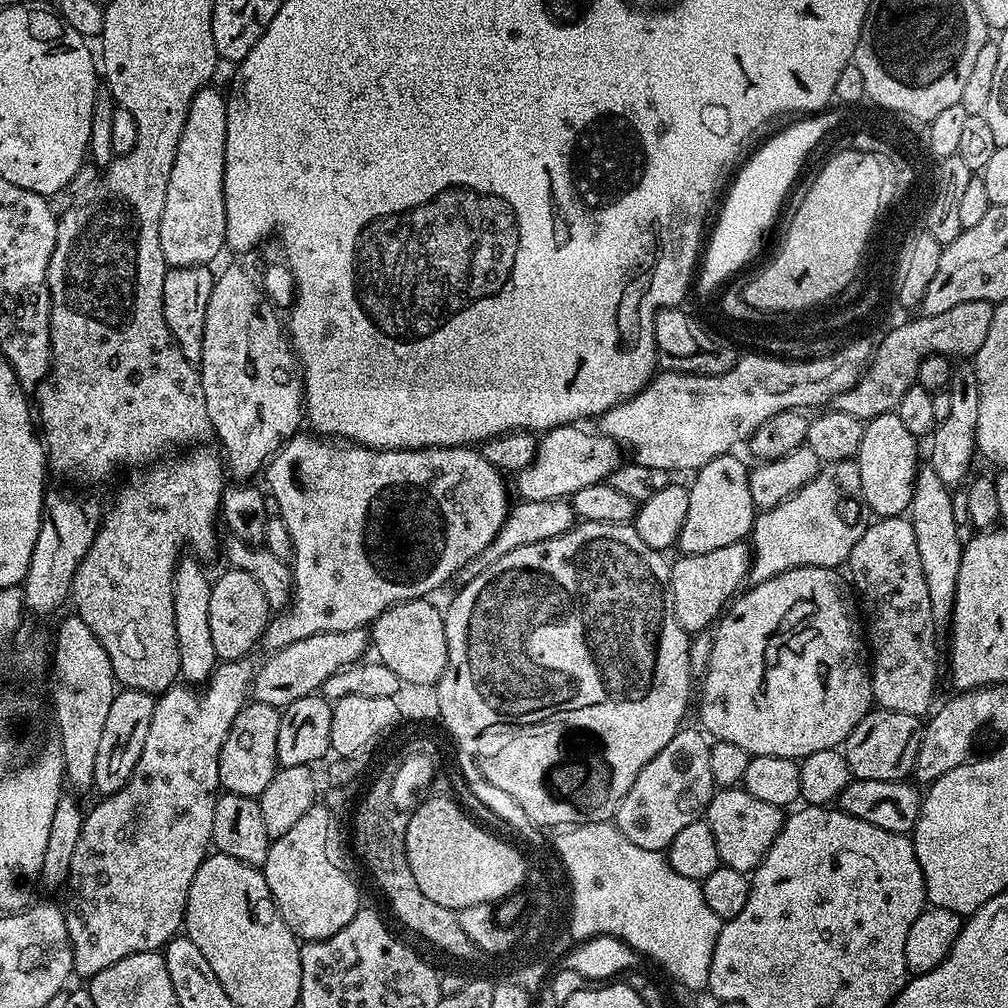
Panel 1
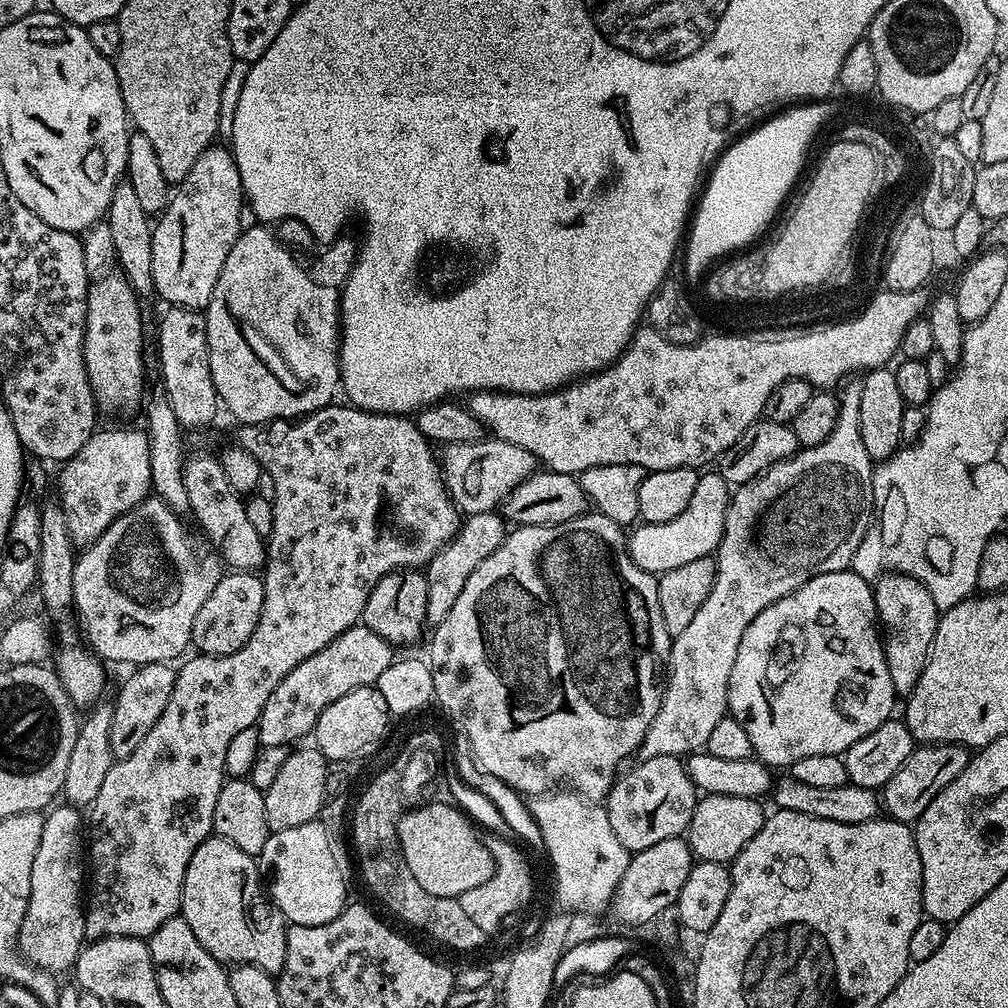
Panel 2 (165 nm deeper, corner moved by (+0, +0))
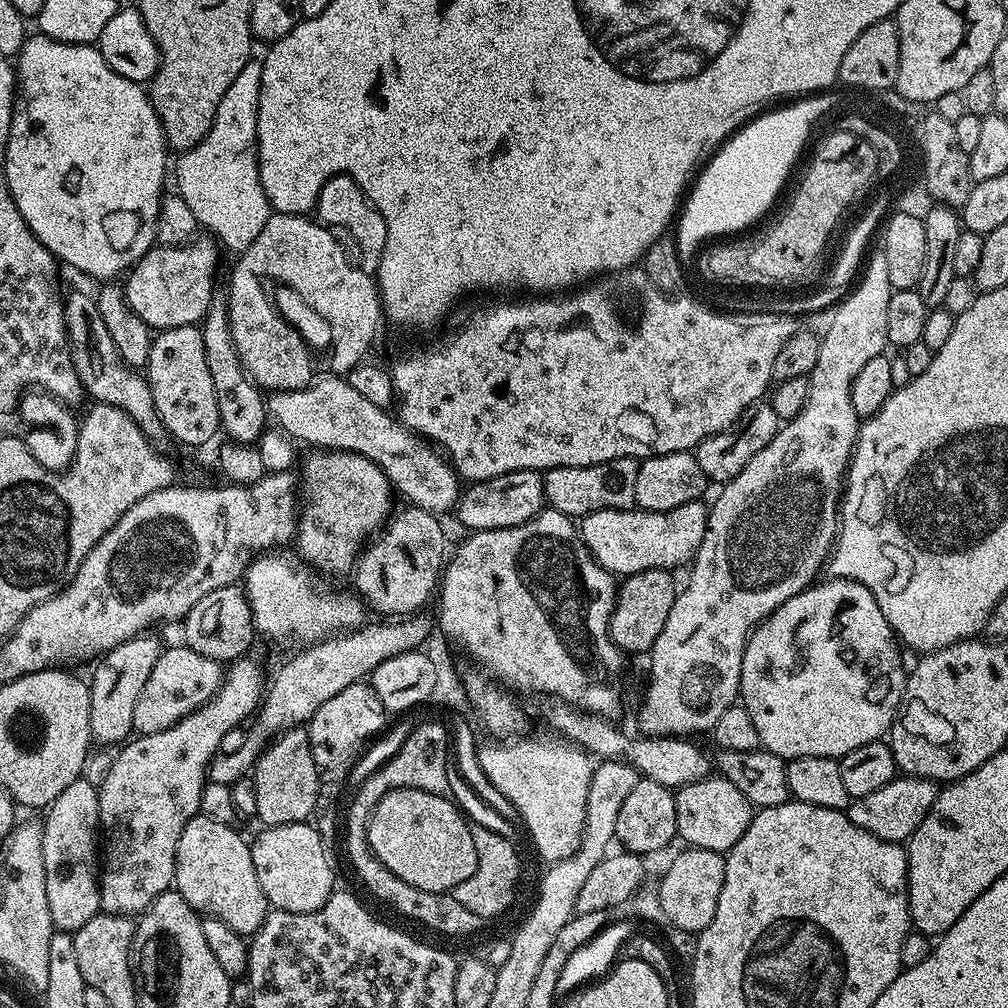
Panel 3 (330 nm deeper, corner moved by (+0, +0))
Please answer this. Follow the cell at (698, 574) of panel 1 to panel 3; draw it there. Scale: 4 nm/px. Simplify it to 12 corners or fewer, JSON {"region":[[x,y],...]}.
{"region":[[666,568],[619,581],[608,623],[621,652],[647,653],[678,584]]}

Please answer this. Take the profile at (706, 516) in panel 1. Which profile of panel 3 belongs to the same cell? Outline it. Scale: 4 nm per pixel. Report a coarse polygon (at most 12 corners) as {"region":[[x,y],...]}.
{"region":[[709,505],[598,510],[579,521],[617,577],[695,557]]}

